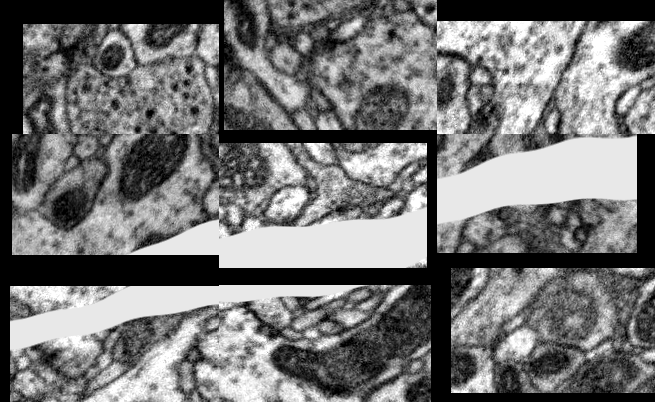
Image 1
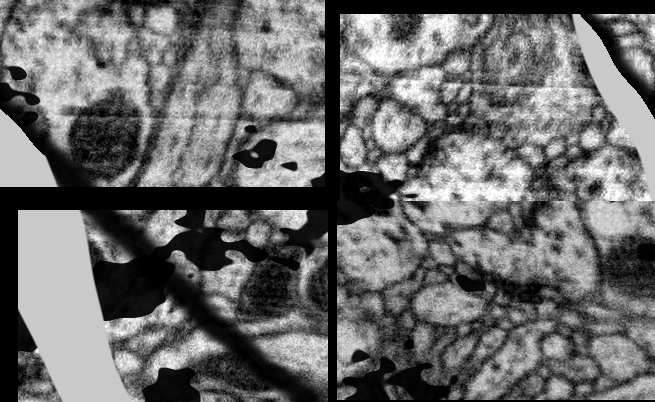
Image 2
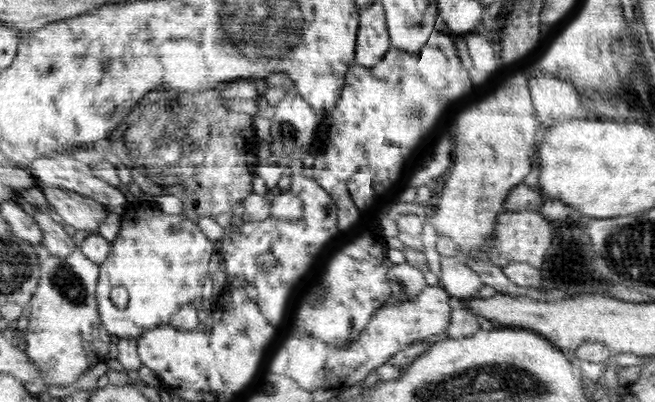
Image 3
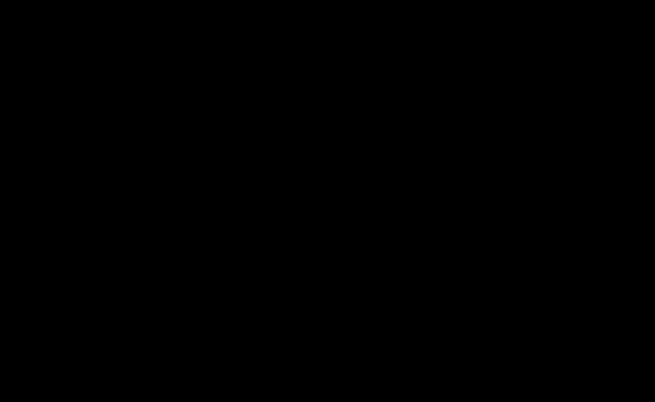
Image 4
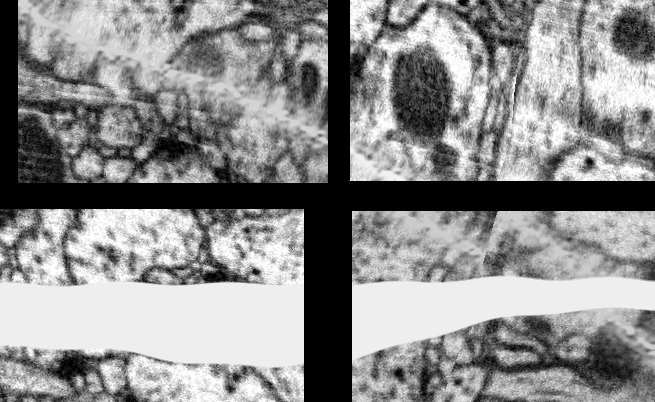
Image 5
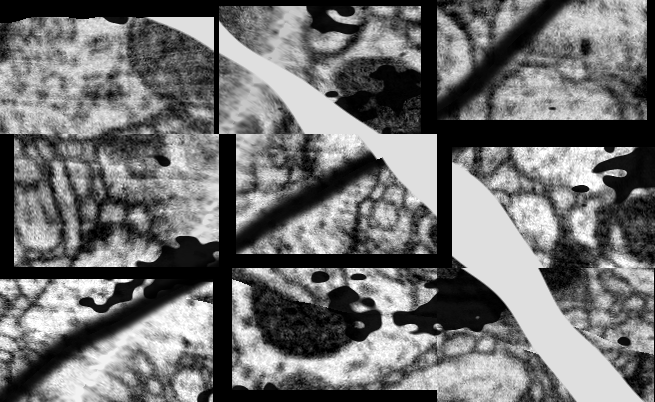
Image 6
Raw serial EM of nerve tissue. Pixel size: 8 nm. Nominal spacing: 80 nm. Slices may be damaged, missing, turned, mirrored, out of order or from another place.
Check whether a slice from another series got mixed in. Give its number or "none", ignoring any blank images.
1

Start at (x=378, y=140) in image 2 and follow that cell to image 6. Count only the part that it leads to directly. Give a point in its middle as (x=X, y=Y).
(x=36, y=220)

